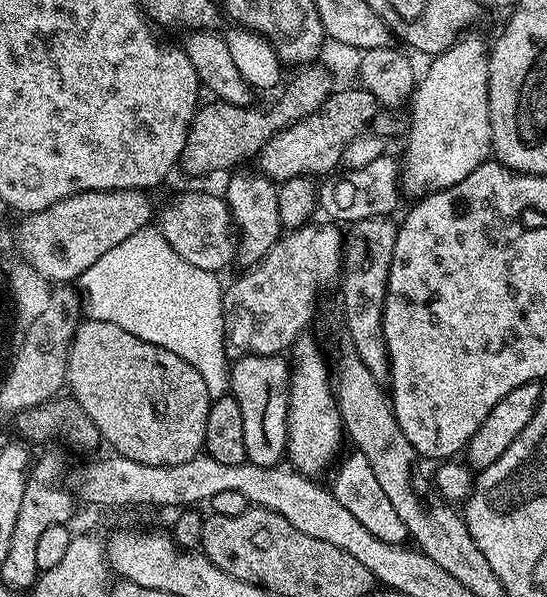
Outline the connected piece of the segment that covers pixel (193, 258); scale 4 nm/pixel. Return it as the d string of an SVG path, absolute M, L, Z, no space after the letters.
M184 193L176 197L164 210L159 210L158 230L167 243L188 263L204 271L219 274L223 265L236 261L237 234L232 213L223 196L212 193Z

